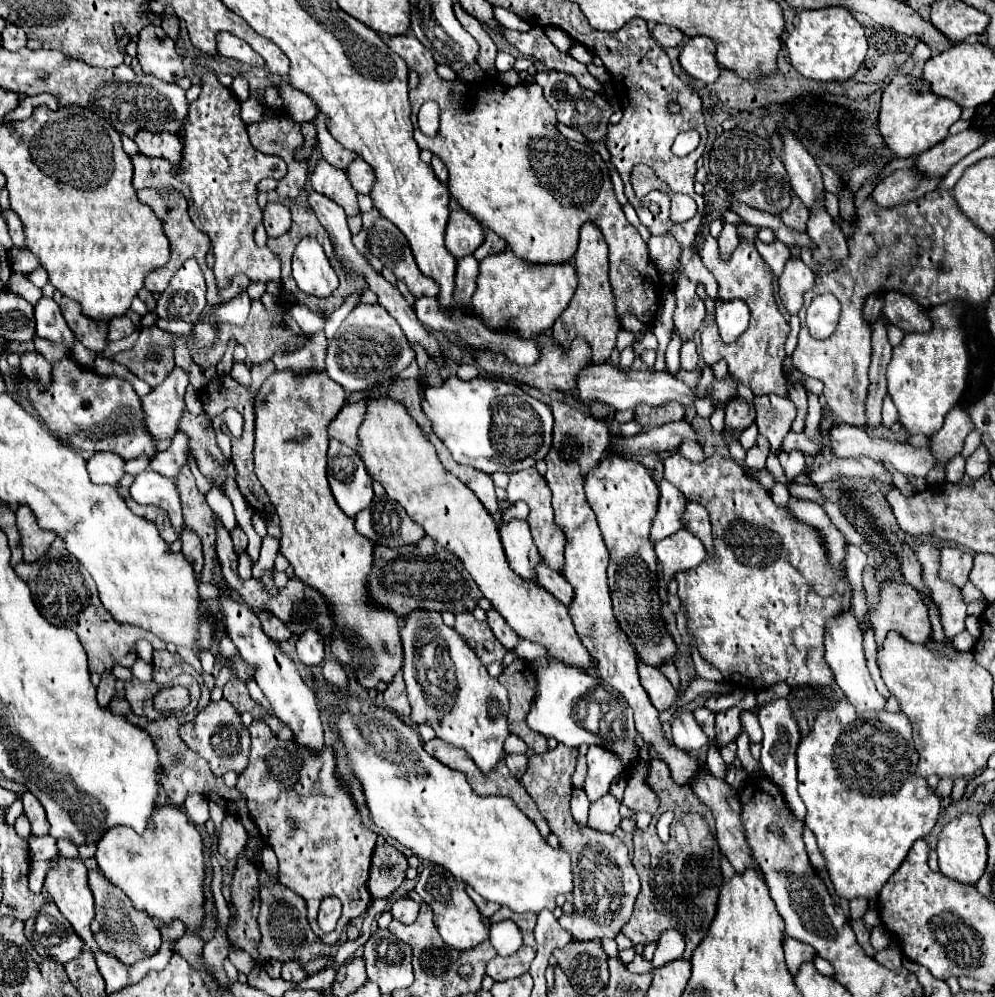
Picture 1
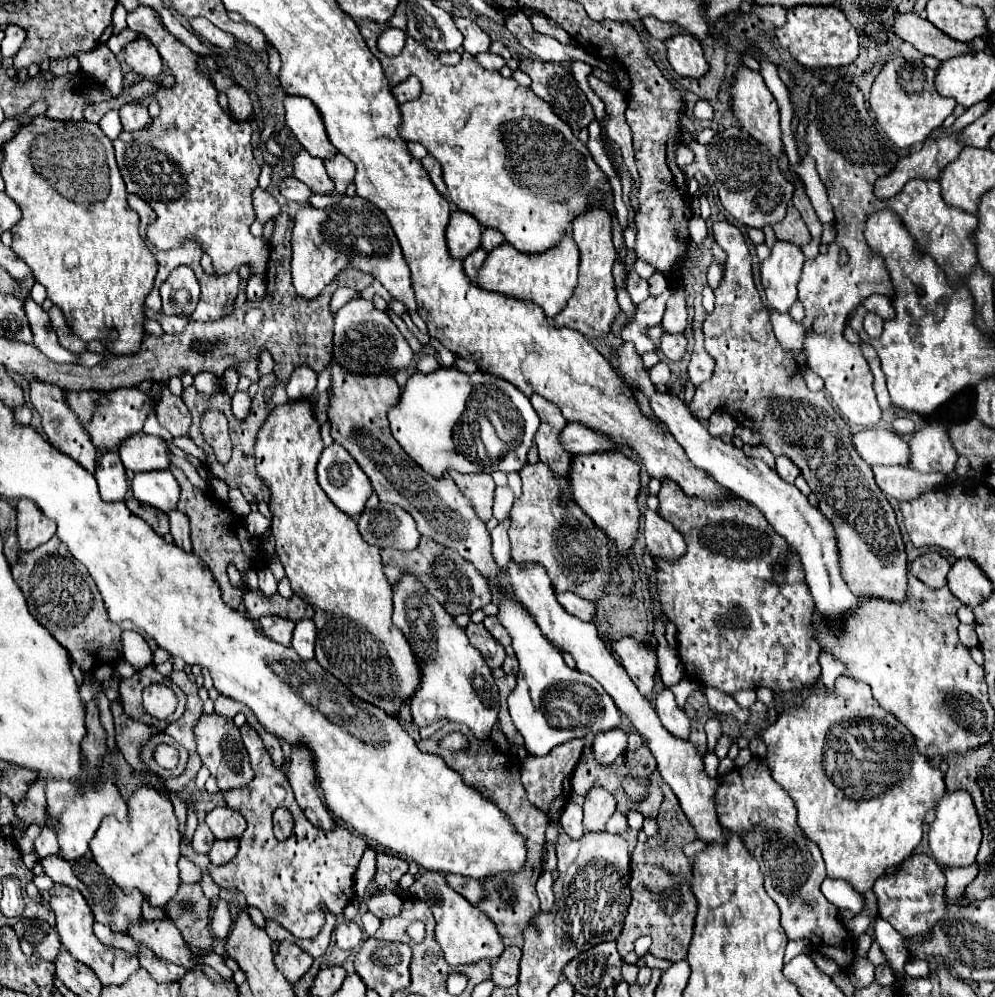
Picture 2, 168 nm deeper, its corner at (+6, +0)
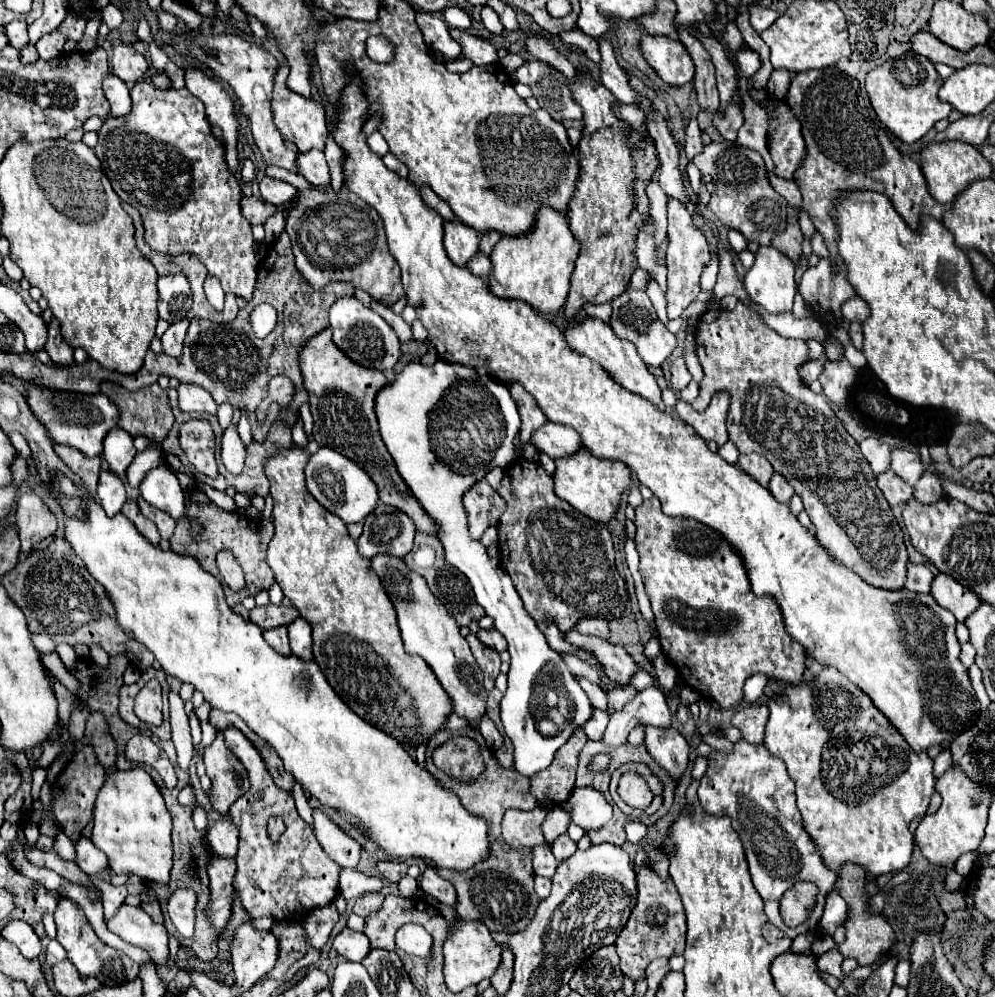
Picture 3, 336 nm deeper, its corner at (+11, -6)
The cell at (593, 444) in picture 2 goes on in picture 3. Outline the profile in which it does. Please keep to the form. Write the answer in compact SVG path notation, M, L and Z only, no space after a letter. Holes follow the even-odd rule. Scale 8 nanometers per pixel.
M550 423L540 427L530 441L538 451L546 453L552 459L560 459L560 457L568 457L574 455L576 451L584 449L580 435L566 425L558 425L558 423Z

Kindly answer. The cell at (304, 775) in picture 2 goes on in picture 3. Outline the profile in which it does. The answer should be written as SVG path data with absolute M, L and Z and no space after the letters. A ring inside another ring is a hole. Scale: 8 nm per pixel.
M312 809L314 835L322 845L324 853L340 867L356 867L360 861L360 843L346 835L334 821L320 809Z

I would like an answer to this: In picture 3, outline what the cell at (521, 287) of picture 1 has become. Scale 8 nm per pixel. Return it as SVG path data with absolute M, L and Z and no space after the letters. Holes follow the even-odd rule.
M550 207L538 213L536 229L526 239L500 239L490 253L492 271L488 275L488 287L502 299L520 299L532 305L538 313L560 311L568 297L570 275L580 251L580 243L568 229L568 219Z

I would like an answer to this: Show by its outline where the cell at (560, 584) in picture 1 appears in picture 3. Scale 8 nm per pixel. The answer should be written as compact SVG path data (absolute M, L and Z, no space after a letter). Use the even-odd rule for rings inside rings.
M582 617L578 619L576 631L582 631L584 635L596 635L596 637L602 637L602 639L608 639L608 623L604 619L590 619L590 617Z

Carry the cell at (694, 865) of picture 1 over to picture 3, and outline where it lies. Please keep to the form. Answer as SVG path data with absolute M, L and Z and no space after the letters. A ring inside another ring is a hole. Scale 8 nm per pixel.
M634 867L638 881L638 901L630 913L630 919L616 939L616 949L620 957L620 969L630 979L644 977L644 971L652 959L672 957L672 953L682 953L686 945L686 917L680 895L672 879L662 879L652 867Z

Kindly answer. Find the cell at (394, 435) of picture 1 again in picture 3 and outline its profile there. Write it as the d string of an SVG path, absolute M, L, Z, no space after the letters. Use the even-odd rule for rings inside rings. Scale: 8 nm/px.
M330 329L310 339L310 345L302 349L300 367L304 375L304 387L310 395L310 411L314 417L314 439L322 447L330 447L344 457L352 459L358 467L362 467L378 487L378 497L382 503L392 505L404 511L416 525L416 531L438 537L438 525L434 519L422 509L420 501L414 499L410 487L400 477L394 459L388 455L388 449L380 437L378 421L374 413L374 401L382 387L388 385L388 379L382 371L366 371L358 367L334 347L330 339Z

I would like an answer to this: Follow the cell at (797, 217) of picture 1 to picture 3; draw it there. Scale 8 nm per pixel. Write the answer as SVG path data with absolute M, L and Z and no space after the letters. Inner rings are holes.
M788 223L788 227L772 239L772 245L776 249L780 249L782 253L786 253L790 259L798 261L798 257L802 253L802 241L804 241L804 237L802 237L800 225L798 223Z

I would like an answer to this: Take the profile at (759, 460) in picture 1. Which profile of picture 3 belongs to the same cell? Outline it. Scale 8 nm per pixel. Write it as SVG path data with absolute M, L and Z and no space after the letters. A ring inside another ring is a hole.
M750 453L750 455L740 455L738 457L738 467L742 471L746 471L752 479L756 479L762 487L768 487L768 481L774 473L774 469L770 467L768 459L764 455L758 453Z

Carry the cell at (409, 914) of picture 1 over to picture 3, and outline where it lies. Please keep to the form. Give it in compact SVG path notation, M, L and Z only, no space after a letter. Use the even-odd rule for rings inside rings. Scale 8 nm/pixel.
M368 893L356 901L354 913L360 917L368 917L376 913L382 907L382 903L384 903L384 893Z

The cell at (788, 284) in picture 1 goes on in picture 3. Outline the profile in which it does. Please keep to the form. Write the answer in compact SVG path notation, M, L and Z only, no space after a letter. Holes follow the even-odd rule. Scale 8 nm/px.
M768 245L768 247L760 247L756 253L756 263L752 269L748 269L746 277L744 277L744 287L750 295L750 299L762 307L766 313L772 315L780 315L780 313L788 313L792 309L792 301L796 295L796 281L794 281L794 271L796 265L790 257L786 257L782 251L778 251L776 247Z

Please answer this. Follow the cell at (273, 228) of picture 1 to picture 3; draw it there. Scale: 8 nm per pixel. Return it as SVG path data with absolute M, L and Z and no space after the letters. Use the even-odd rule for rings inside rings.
M242 197L242 213L252 225L266 223L266 219L276 213L276 205L270 205L256 197Z

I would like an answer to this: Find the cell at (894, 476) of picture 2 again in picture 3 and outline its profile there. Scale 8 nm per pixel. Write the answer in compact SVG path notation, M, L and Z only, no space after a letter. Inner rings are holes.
M892 469L878 475L878 487L890 505L904 505L914 497L914 487L904 483L904 479L898 479Z

